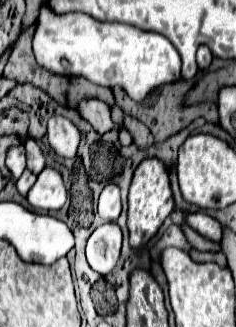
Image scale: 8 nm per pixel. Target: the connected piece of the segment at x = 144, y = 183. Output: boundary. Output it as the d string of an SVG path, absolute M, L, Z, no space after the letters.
M145 159L139 163L139 167L133 173L131 189L129 189L129 209L127 209L127 227L131 235L131 247L143 249L147 241L159 231L163 221L173 211L173 195L169 187L169 175L165 165L159 159Z

